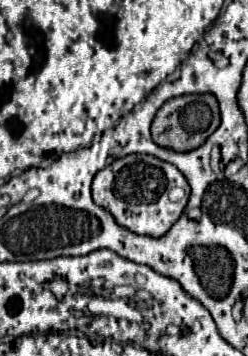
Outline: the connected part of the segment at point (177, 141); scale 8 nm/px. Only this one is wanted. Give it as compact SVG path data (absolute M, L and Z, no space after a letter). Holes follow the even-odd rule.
M203 93L203 95L181 95L175 99L169 99L155 115L153 125L151 125L151 135L153 141L161 147L173 149L173 151L191 151L197 149L199 145L205 143L205 139L219 127L221 115L219 115L219 105L215 95ZM217 107L217 119L215 119L215 109Z

